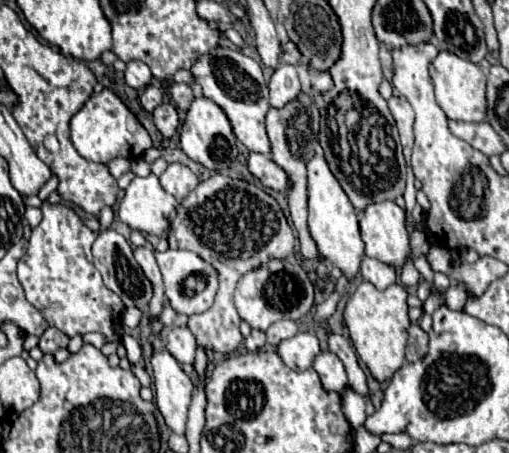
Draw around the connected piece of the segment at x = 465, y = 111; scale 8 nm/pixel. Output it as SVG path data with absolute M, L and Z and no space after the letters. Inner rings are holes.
M442 50L430 66L430 76L436 90L436 102L450 120L462 120L462 122L486 120L486 76L478 64L462 60L452 52Z

